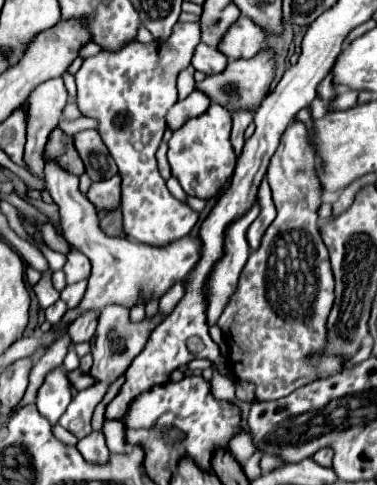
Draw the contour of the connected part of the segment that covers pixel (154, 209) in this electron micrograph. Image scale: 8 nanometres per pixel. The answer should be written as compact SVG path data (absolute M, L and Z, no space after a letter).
M177 22L173 26L173 34L167 42L149 42L143 44L139 40L127 42L117 52L103 50L97 56L85 58L83 66L77 72L77 108L87 118L97 118L97 132L101 134L101 140L109 148L121 176L121 212L123 212L123 226L127 236L133 240L139 240L143 244L151 246L165 246L173 240L185 238L191 228L195 226L199 214L191 210L185 202L171 196L171 192L165 186L165 180L161 178L157 170L155 152L161 144L163 132L167 128L165 114L169 108L177 102L177 76L181 70L185 70L191 64L193 52L199 44L199 24L197 22Z

